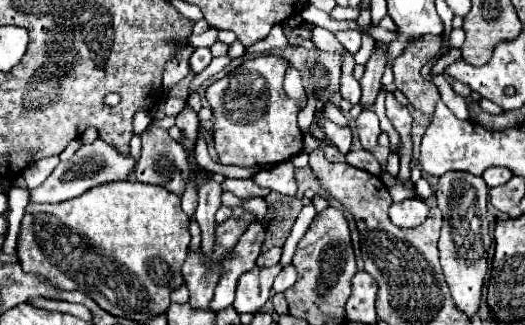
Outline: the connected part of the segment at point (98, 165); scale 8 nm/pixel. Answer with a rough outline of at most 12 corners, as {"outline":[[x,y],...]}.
{"outline":[[101,138],[83,144],[31,192],[57,204],[117,180],[135,160]]}

